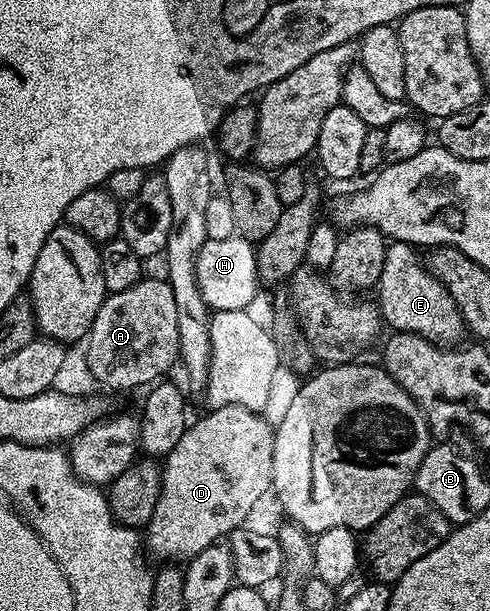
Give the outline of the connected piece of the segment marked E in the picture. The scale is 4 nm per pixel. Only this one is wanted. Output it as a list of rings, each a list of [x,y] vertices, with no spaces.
[[[389,242],[384,248],[384,260],[382,261],[382,273],[378,284],[380,299],[378,298],[378,310],[381,320],[385,324],[392,326],[393,332],[405,331],[414,333],[423,339],[429,339],[432,343],[441,345],[456,345],[461,342],[460,339],[466,335],[466,324],[458,305],[454,305],[454,297],[429,273],[425,260],[416,256],[417,248],[408,243]]]

